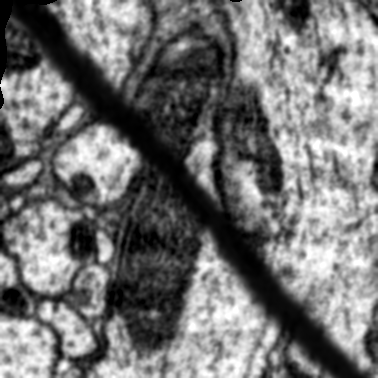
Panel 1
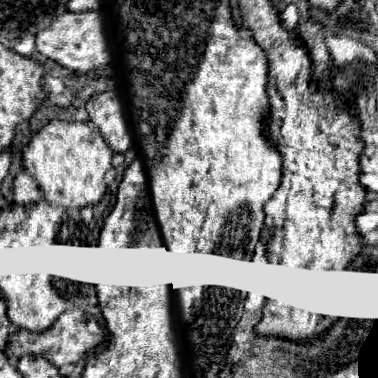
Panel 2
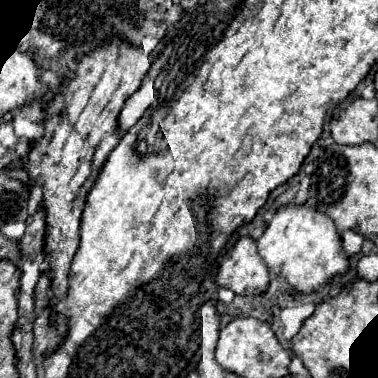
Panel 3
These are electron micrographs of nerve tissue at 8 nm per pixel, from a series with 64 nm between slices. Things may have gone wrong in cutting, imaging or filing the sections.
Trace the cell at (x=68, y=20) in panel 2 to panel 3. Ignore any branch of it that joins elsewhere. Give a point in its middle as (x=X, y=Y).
(x=247, y=347)

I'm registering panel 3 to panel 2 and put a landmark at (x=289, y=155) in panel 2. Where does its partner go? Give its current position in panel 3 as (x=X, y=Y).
(x=82, y=177)

